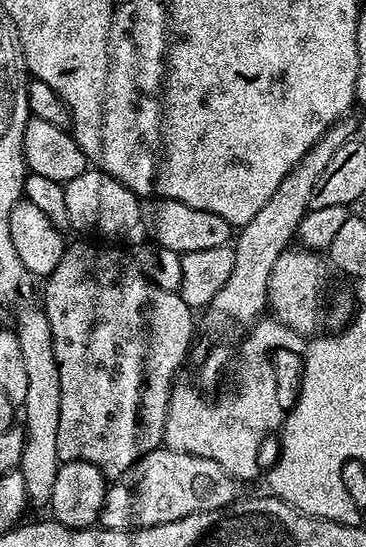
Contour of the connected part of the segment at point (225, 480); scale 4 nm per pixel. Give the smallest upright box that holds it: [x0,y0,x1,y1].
[99,445,238,531]

